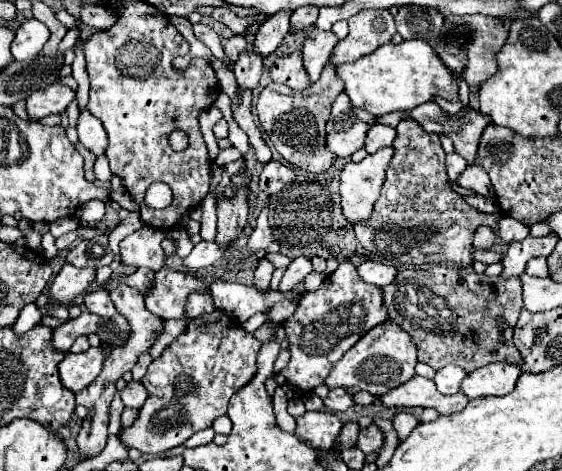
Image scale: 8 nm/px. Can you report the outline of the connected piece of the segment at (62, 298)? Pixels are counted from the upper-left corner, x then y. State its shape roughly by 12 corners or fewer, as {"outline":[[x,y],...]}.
{"outline":[[65,264],[49,288],[49,300],[71,306],[95,282],[95,270]]}

